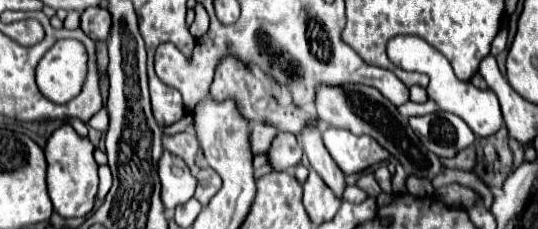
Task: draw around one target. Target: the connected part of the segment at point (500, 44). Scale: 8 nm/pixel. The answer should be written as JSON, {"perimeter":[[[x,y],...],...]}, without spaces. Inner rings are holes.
{"perimeter":[[[508,27],[501,28],[501,30],[499,30],[496,37],[492,41],[491,54],[496,55],[499,51],[506,49],[507,37],[508,37]],[[495,49],[498,49],[498,52],[496,52]]]}

